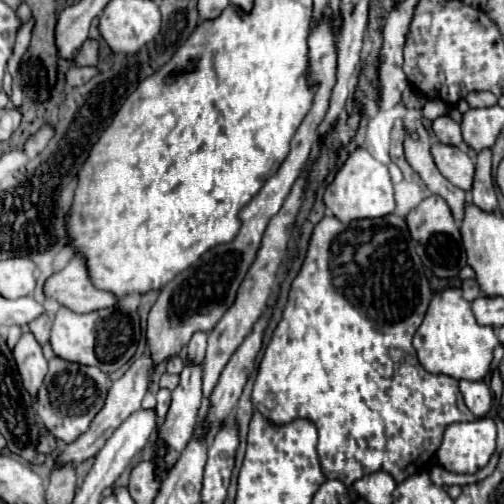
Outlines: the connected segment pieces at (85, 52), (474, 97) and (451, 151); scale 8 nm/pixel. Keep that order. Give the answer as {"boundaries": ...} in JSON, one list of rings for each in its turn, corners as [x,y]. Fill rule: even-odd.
{"boundaries":[[[[87,38],[83,42],[83,46],[75,52],[73,62],[79,68],[81,66],[97,66],[97,62],[99,62],[99,42],[93,40],[93,38]]],[[[471,92],[467,98],[471,108],[485,108],[485,106],[495,106],[497,96],[493,92]]],[[[435,142],[431,148],[433,160],[439,168],[439,172],[457,188],[471,190],[473,176],[475,176],[475,164],[467,156],[465,150],[459,150],[457,146]]]]}

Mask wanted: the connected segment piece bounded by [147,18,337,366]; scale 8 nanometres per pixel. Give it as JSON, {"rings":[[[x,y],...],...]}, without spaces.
{"rings":[[[323,18],[323,22],[313,28],[313,32],[309,34],[307,46],[309,46],[307,80],[309,84],[317,84],[317,88],[315,88],[311,110],[307,112],[303,124],[299,126],[299,130],[295,132],[291,140],[291,152],[279,166],[279,172],[273,178],[269,178],[259,190],[259,194],[241,210],[239,214],[241,230],[237,232],[237,236],[231,242],[225,242],[225,244],[219,244],[207,250],[193,266],[183,270],[165,288],[161,288],[159,298],[153,304],[149,318],[147,318],[147,350],[153,360],[153,366],[159,366],[161,362],[177,356],[183,350],[183,346],[187,346],[187,342],[191,340],[195,332],[211,332],[215,324],[221,320],[221,316],[233,306],[237,290],[255,260],[255,254],[259,250],[263,232],[271,216],[279,212],[279,208],[283,206],[283,200],[287,198],[287,192],[291,190],[291,184],[295,182],[295,176],[299,176],[299,172],[303,170],[303,164],[307,164],[311,146],[317,140],[317,126],[323,122],[323,116],[327,114],[331,88],[335,86],[337,56],[335,56],[335,34],[333,34],[333,26],[329,18]]]}

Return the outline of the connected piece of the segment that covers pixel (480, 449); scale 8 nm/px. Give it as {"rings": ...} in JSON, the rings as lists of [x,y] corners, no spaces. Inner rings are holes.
{"rings":[[[491,418],[473,422],[455,422],[447,428],[437,450],[437,460],[443,468],[455,474],[475,474],[485,468],[495,452],[497,426]]]}

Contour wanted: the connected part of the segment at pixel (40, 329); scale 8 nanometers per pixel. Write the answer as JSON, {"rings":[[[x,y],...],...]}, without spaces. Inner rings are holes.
{"rings":[[[47,314],[39,316],[37,320],[33,320],[33,322],[29,324],[29,330],[31,330],[31,334],[35,336],[35,340],[37,340],[41,346],[45,346],[45,344],[49,342],[51,324],[53,324],[53,318],[51,318],[51,316],[47,316]]]}

